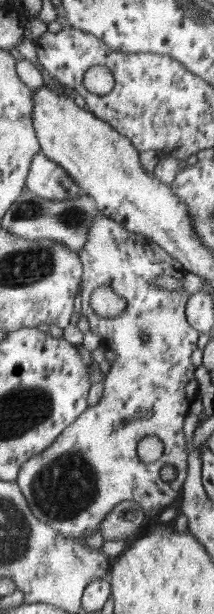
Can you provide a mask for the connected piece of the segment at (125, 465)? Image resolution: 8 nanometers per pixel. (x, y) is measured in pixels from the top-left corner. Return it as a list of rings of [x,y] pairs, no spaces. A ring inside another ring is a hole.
[[[100,213],[94,219],[92,225],[89,225],[89,235],[87,235],[87,241],[85,245],[79,249],[80,260],[84,263],[84,281],[81,282],[81,300],[82,300],[82,314],[87,317],[89,321],[90,331],[93,334],[98,334],[103,340],[103,344],[109,344],[109,350],[115,354],[115,360],[110,363],[109,371],[104,375],[105,383],[103,383],[103,395],[99,402],[95,406],[88,407],[87,412],[80,414],[75,422],[72,422],[63,433],[53,442],[53,445],[45,449],[41,454],[37,454],[32,457],[31,460],[25,462],[23,468],[20,469],[19,476],[16,481],[20,485],[20,489],[24,493],[24,497],[27,499],[29,506],[41,521],[49,523],[55,530],[61,531],[66,537],[85,537],[93,532],[96,532],[100,528],[101,522],[105,521],[105,518],[113,509],[116,508],[120,502],[123,501],[135,501],[145,512],[147,519],[159,514],[165,506],[169,506],[171,502],[175,502],[175,498],[181,494],[181,486],[184,486],[183,480],[186,480],[185,474],[188,473],[187,468],[187,442],[185,442],[185,434],[183,434],[183,420],[185,420],[185,414],[197,394],[197,382],[195,382],[195,366],[191,364],[191,354],[193,350],[197,348],[197,329],[193,327],[188,320],[185,320],[185,304],[188,304],[189,297],[191,296],[185,290],[166,290],[155,284],[156,276],[172,276],[173,278],[183,278],[185,274],[184,266],[177,262],[177,259],[173,258],[163,247],[160,247],[157,243],[148,239],[143,234],[137,234],[132,231],[127,231],[121,224],[117,224],[112,219],[106,218]],[[101,286],[111,287],[113,292],[117,293],[121,298],[125,299],[127,305],[121,313],[113,318],[102,317],[93,312],[91,304],[89,304],[89,297],[91,297],[91,291]],[[147,334],[147,340],[143,340],[141,336]],[[145,436],[157,437],[163,442],[165,448],[163,449],[163,455],[157,461],[148,462],[141,460],[137,456],[137,448],[140,440],[143,440]],[[171,464],[178,470],[176,478],[172,481],[164,481],[161,478],[160,470],[163,466]]]

